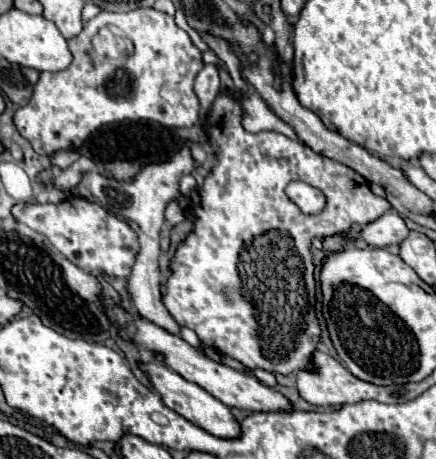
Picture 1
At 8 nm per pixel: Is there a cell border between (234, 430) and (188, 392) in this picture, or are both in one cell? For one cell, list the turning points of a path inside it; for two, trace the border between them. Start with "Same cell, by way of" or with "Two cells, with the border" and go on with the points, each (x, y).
Same cell, by way of (216, 427), (209, 404)

